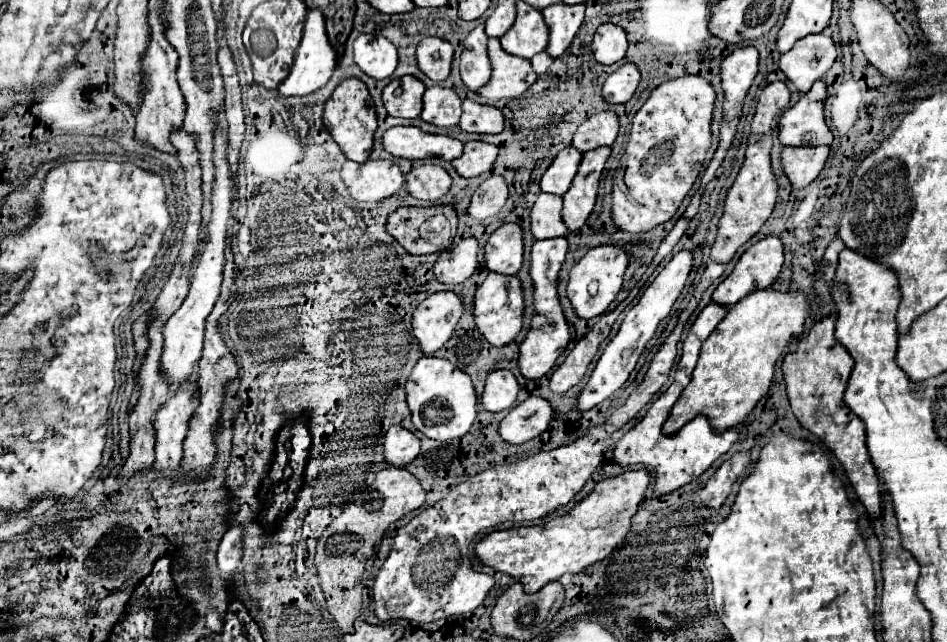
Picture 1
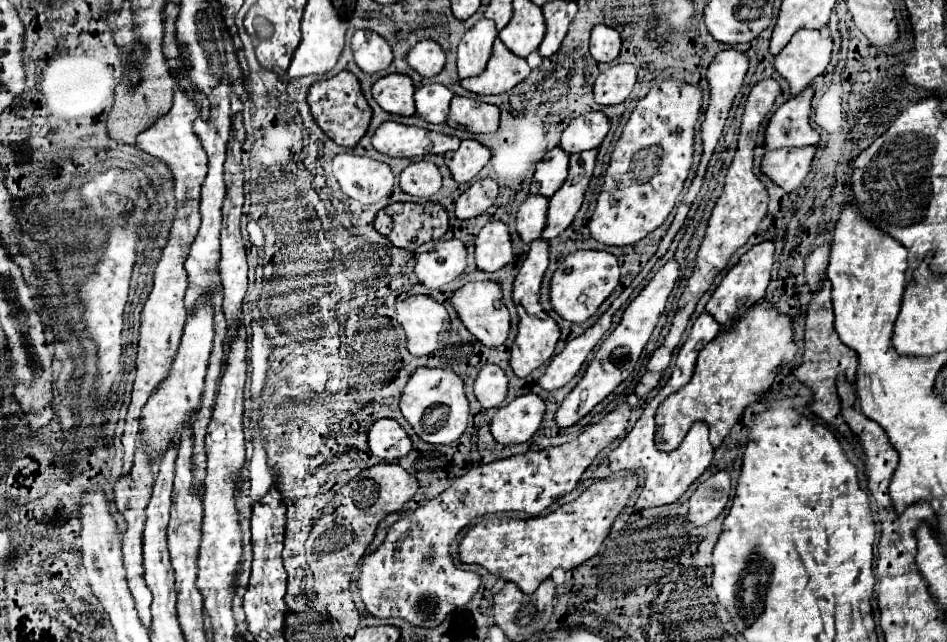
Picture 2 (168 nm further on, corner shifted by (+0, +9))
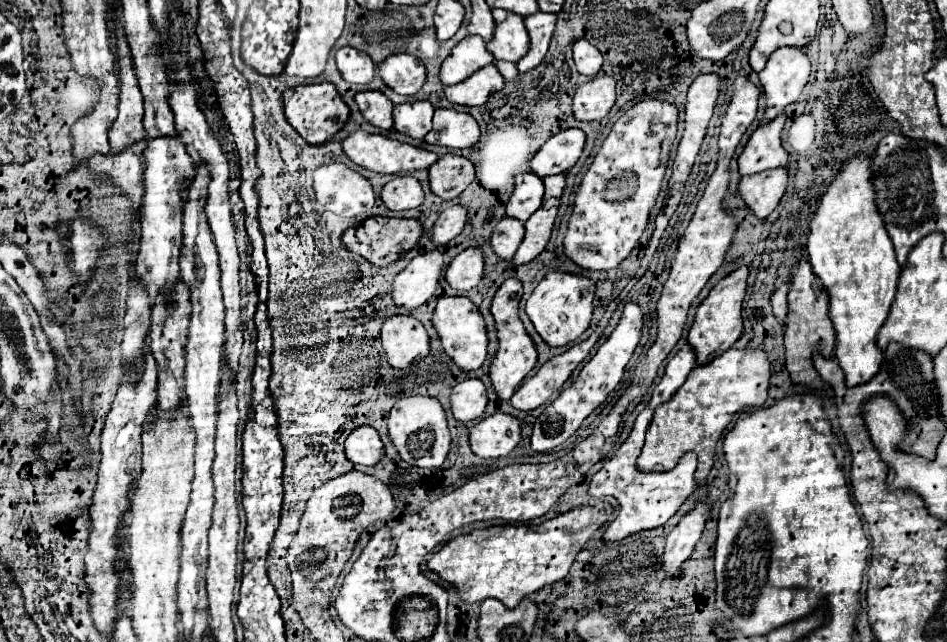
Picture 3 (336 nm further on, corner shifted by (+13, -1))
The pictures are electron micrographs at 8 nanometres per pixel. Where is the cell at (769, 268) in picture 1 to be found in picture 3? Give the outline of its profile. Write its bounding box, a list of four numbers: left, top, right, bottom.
[689,268,749,364]

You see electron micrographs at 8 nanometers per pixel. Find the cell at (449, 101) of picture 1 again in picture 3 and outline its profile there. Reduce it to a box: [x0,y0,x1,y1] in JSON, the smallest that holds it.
[393,102,433,138]

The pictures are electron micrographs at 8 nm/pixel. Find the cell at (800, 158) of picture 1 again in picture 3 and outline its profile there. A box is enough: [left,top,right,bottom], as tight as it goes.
[737,168,787,218]

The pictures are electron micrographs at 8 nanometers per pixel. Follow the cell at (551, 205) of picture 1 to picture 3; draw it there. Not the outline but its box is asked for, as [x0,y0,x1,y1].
[491,218,525,260]

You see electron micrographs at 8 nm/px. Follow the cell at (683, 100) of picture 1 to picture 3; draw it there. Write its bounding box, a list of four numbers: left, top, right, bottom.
[563,100,679,270]

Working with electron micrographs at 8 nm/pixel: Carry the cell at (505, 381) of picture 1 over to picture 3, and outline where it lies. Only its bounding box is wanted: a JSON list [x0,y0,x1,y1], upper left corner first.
[451,378,487,422]

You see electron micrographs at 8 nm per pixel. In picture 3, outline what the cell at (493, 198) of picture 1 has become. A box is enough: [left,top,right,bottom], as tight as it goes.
[431,206,467,246]

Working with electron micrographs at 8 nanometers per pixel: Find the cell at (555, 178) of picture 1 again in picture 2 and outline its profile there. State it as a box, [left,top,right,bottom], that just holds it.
[530,146,570,198]

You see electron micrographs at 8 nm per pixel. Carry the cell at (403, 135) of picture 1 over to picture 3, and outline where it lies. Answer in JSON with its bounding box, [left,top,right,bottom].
[341,130,437,174]

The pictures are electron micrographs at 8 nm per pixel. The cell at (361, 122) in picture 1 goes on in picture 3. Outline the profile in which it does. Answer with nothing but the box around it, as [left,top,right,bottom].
[283,82,349,144]

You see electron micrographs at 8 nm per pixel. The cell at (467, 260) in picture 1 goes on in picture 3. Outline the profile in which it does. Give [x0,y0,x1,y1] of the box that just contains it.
[393,250,443,310]

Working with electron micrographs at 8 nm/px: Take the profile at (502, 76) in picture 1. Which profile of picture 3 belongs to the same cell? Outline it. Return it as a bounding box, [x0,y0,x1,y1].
[443,64,505,106]

